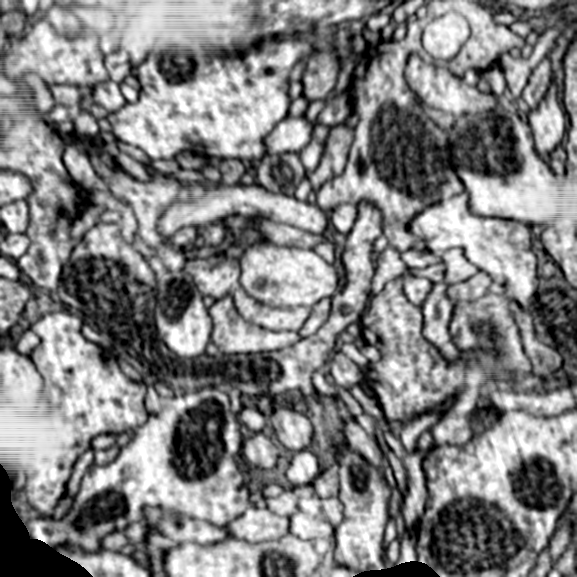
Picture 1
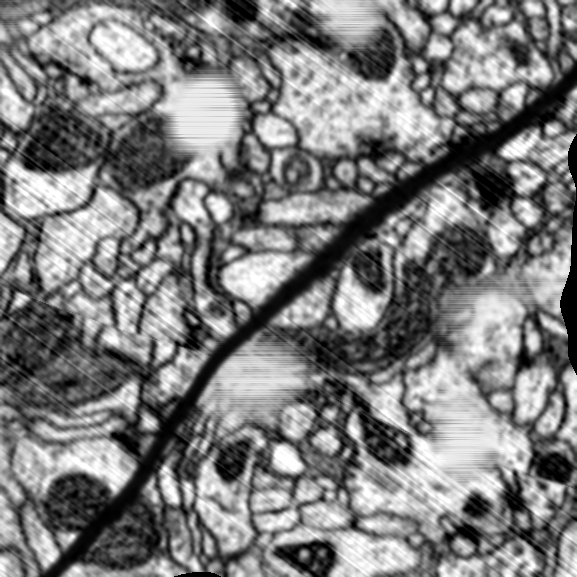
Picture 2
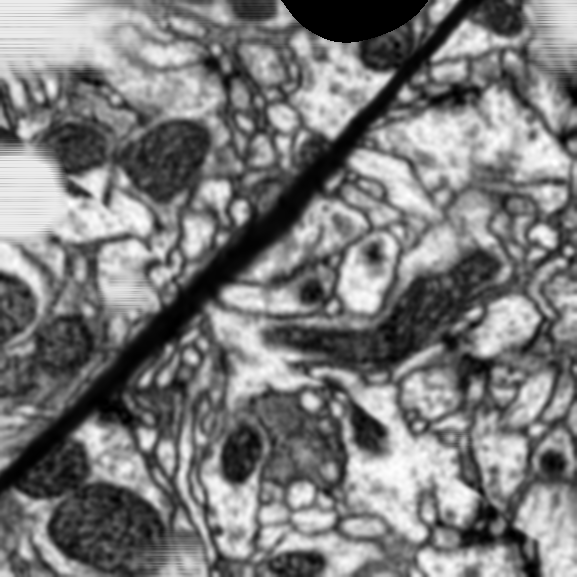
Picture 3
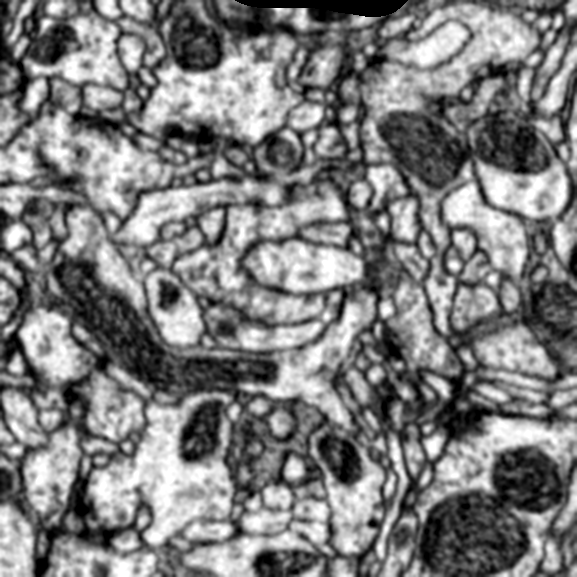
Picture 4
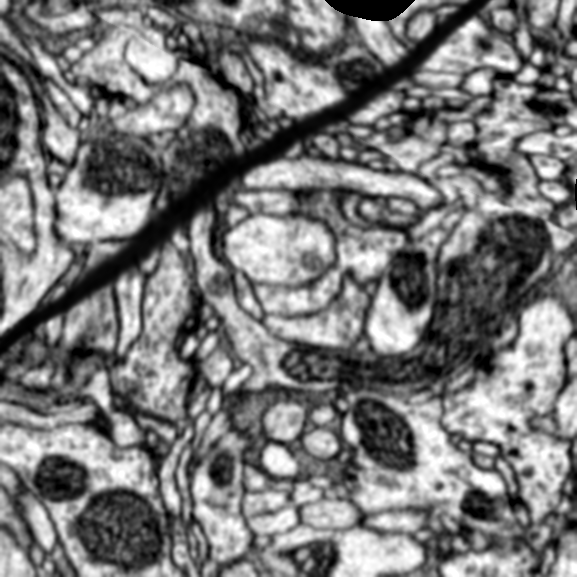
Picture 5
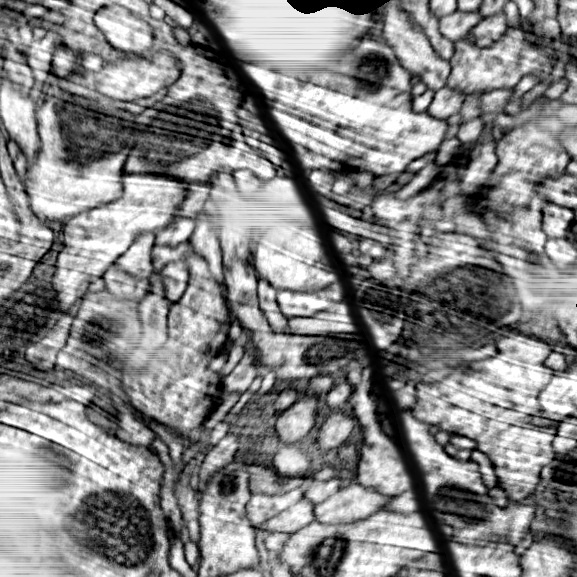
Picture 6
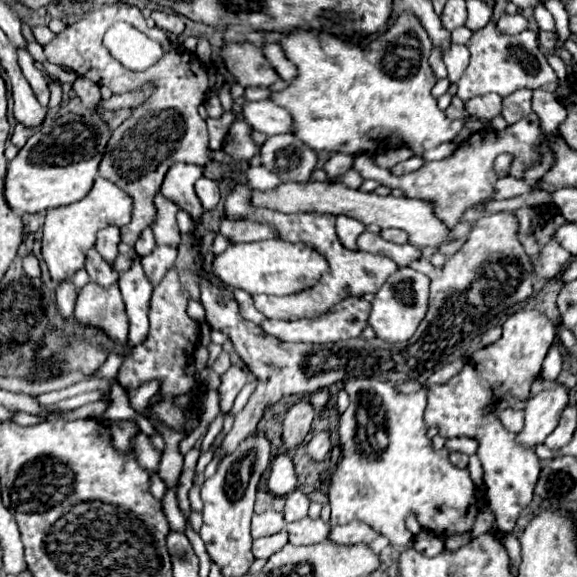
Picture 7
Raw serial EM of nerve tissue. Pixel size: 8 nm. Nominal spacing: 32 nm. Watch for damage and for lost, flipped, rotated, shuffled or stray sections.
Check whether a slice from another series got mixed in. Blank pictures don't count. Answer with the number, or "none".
none

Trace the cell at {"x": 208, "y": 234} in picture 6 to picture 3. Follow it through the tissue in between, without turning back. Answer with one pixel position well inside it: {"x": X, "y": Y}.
{"x": 199, "y": 230}

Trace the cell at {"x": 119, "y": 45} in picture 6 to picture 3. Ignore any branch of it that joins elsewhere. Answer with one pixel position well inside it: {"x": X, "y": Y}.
{"x": 183, "y": 51}

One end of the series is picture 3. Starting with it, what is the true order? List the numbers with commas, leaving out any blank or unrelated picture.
3, 4, 7, 2, 5, 1, 6

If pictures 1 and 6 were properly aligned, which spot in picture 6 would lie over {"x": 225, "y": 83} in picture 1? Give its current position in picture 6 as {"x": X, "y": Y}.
{"x": 321, "y": 93}

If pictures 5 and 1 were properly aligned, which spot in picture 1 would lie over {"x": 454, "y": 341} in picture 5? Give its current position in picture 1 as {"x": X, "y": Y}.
{"x": 135, "y": 339}

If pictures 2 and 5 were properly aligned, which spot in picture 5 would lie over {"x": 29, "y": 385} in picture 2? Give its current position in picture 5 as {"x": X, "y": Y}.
{"x": 5, "y": 378}

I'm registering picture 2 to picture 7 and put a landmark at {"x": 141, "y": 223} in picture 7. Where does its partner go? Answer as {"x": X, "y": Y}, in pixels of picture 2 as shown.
{"x": 143, "y": 235}

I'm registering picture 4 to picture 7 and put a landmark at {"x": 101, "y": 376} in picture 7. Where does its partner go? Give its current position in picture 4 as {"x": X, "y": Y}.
{"x": 481, "y": 373}

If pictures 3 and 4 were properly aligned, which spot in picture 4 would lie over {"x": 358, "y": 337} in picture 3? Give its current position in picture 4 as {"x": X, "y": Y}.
{"x": 183, "y": 363}

